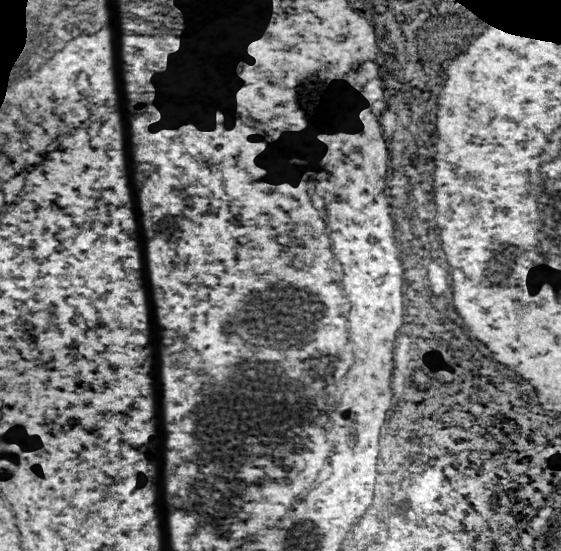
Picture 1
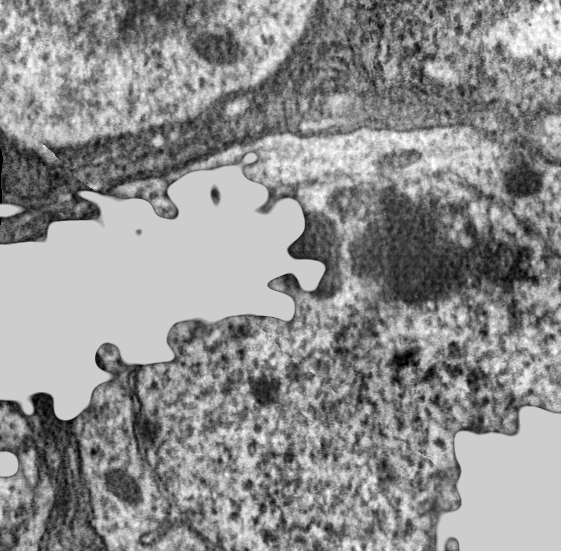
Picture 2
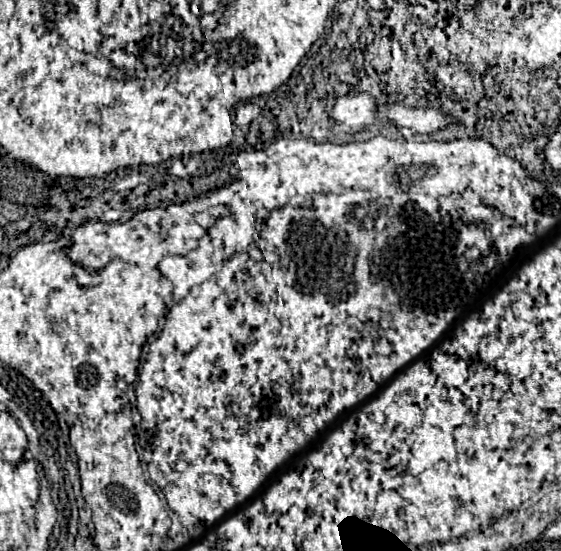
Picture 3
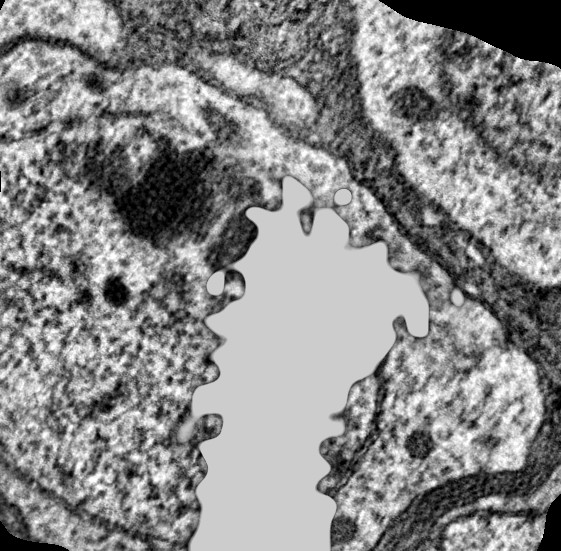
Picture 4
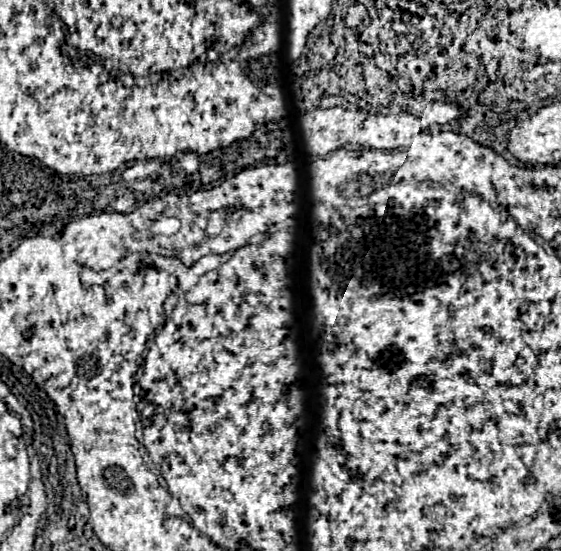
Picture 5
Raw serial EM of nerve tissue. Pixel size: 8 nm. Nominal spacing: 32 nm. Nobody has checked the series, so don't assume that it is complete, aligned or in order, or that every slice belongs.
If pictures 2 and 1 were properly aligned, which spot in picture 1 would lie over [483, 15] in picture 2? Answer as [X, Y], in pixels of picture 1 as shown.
[473, 538]

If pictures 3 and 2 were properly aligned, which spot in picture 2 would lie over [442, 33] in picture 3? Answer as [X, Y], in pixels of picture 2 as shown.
[430, 28]

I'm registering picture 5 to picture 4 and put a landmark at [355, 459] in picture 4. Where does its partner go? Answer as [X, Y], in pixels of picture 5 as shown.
[139, 410]

